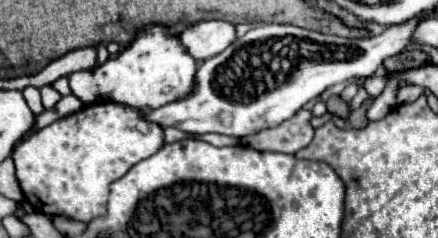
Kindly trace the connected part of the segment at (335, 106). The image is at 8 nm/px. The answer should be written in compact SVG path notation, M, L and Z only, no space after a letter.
M338 96L336 98L330 98L328 100L328 112L342 118L342 120L348 120L348 114L350 114L350 108L346 102L342 102Z

